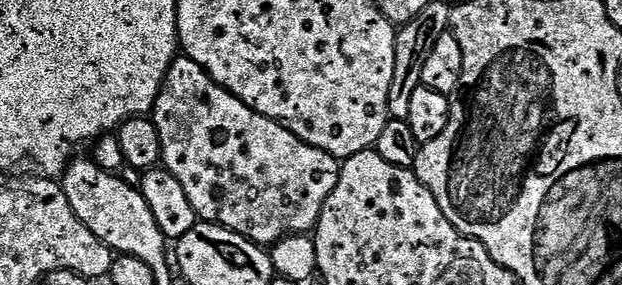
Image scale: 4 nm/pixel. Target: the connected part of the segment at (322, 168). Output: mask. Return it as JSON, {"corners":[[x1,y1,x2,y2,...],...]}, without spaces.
{"corners":[[185,57,175,59,174,64,168,69,165,81,162,82,162,92,158,94,158,99,154,103,152,122,154,128,158,130,158,139,162,142,161,162,164,164,165,170,170,171,172,177,176,177,176,181,180,181,180,185,184,187,184,193,188,193,188,201,192,201,192,209,197,213,201,222,226,227,230,231,235,231,238,235,243,235,251,243,259,245,273,245,282,239,287,239,290,235,305,235,317,228,324,201,328,201,332,189,336,189,336,181,340,170,339,160,328,154,327,151,316,149,305,143,303,139,296,138,282,124,273,123,271,119,265,119,263,115,257,115,248,105,244,105,239,99,235,99,223,87,219,87,207,75,204,68,196,65,196,61]]}

